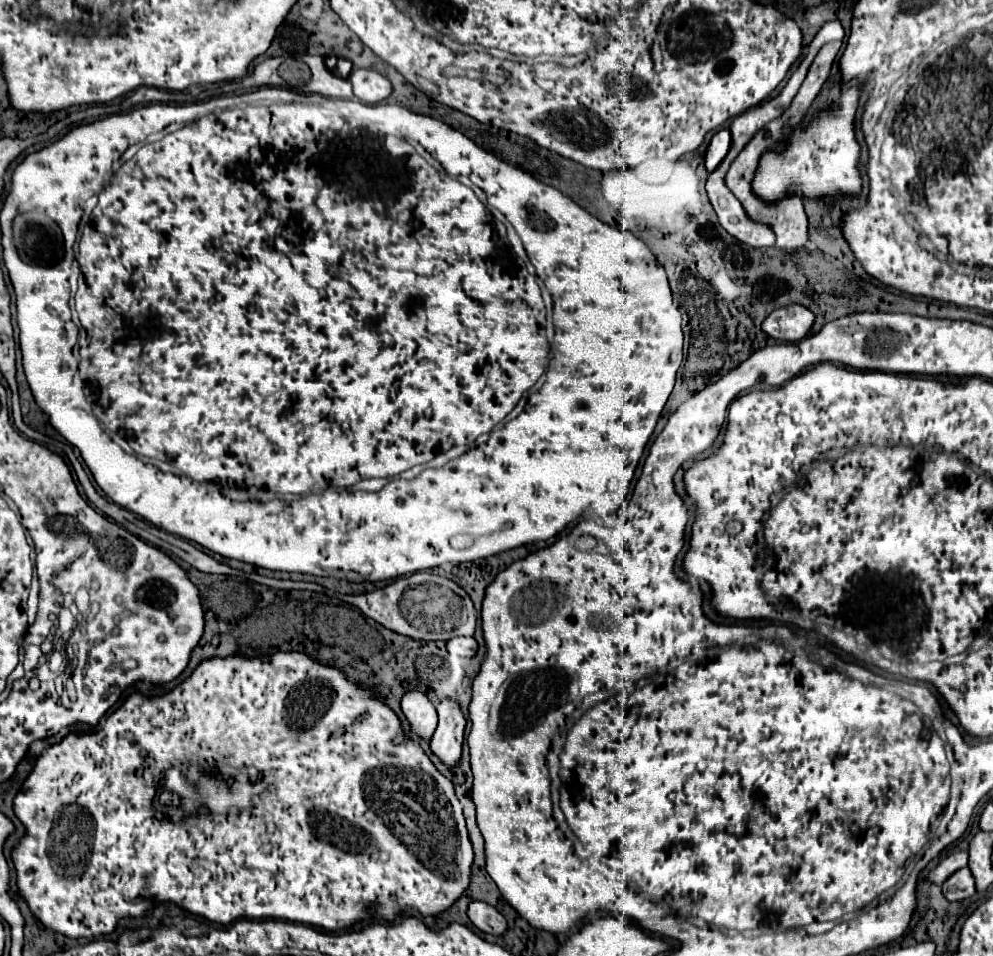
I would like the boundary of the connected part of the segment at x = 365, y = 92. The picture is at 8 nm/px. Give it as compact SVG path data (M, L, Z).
M355 69L349 75L349 81L353 85L353 93L363 103L381 103L391 95L391 83L387 77L383 77L377 71L371 69Z

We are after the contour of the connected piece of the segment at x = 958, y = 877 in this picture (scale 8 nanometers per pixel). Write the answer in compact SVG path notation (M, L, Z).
M967 867L955 871L945 883L943 883L943 895L949 901L963 901L975 895L975 881Z

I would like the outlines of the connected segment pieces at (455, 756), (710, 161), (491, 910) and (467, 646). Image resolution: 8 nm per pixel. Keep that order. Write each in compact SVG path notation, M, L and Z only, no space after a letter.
M445 699L437 705L439 725L429 741L431 753L449 769L459 765L461 747L463 747L463 729L465 719L459 705L451 699Z
M721 129L713 135L707 151L705 151L705 167L707 171L715 171L715 167L723 161L731 145L731 133L727 129Z
M471 901L469 907L467 907L467 915L469 915L471 923L473 923L477 929L485 931L485 933L501 935L501 933L507 929L505 917L503 917L495 907L491 907L489 903Z
M455 637L455 639L447 641L447 651L451 655L459 655L459 657L475 657L477 641L473 637Z

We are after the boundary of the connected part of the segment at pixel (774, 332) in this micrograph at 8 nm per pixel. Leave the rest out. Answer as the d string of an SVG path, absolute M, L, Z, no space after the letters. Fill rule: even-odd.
M787 305L769 313L763 321L763 333L779 341L801 341L807 337L815 315L803 305Z

